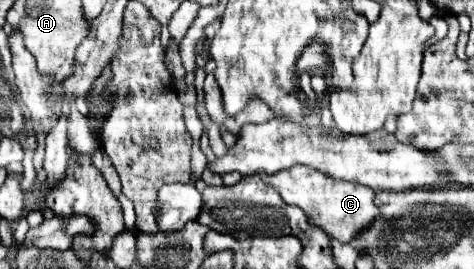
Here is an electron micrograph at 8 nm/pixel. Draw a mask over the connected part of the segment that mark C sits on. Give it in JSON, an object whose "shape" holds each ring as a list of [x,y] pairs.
{"shape":[[[293,165],[289,169],[281,169],[273,175],[259,175],[259,177],[267,185],[271,185],[287,205],[297,205],[299,209],[303,209],[303,213],[309,219],[309,225],[323,229],[329,237],[333,237],[341,243],[349,243],[353,239],[355,231],[369,227],[379,213],[379,209],[373,203],[373,199],[375,199],[373,189],[369,189],[361,183],[339,181],[329,175],[321,175],[319,171],[313,171],[311,167]]]}

